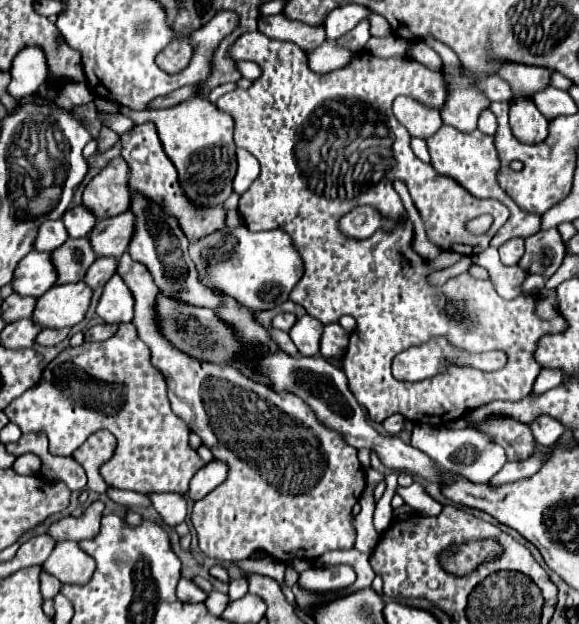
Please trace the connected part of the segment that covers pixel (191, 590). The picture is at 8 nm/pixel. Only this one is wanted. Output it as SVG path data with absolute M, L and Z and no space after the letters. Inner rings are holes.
M180 579L178 583L178 589L176 593L180 595L180 601L186 601L186 603L204 603L208 593L204 593L194 581L190 579Z

